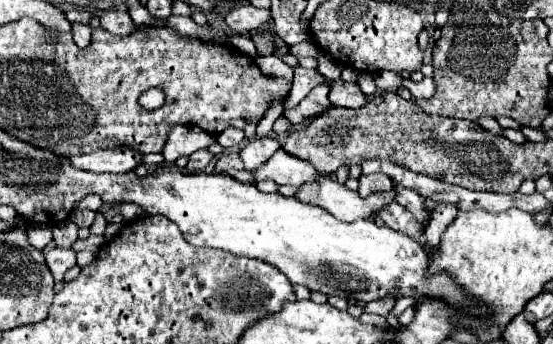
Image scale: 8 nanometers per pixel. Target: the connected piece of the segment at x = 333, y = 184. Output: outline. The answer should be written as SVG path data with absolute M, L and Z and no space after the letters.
M318 178L314 182L306 182L298 188L296 196L300 202L320 206L328 210L332 216L344 222L354 222L358 218L370 218L374 210L390 204L394 200L394 190L386 194L372 194L368 198L360 198L356 192L350 192L344 184L334 178Z

